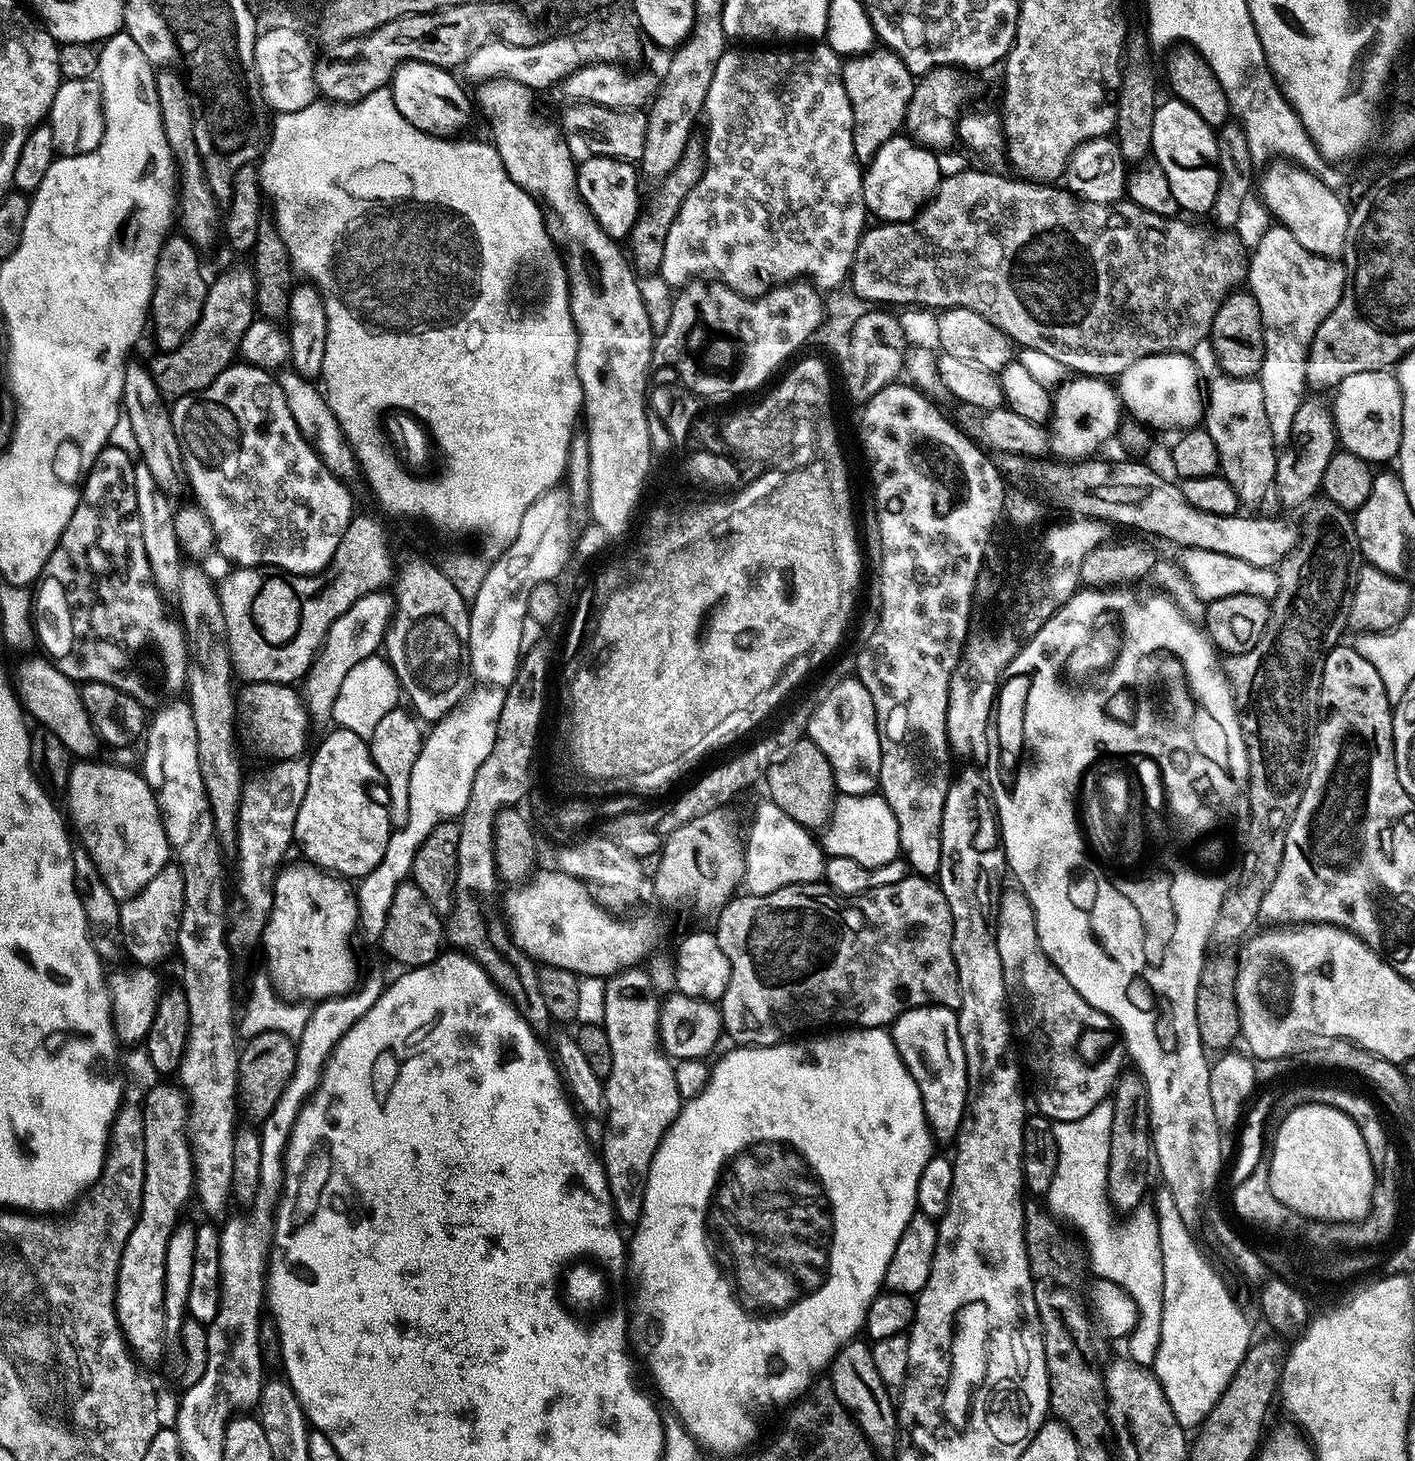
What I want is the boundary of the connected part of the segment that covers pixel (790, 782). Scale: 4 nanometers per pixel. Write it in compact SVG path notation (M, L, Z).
M800 739L784 756L771 764L766 773L767 782L768 792L772 795L771 803L790 818L794 818L796 824L801 824L806 830L820 830L828 824L838 793L830 762L813 740Z

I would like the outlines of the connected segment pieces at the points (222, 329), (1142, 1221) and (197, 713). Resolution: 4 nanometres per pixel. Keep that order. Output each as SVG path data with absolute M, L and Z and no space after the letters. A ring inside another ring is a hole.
M246 263L232 264L209 283L202 318L178 350L160 352L150 363L154 382L165 398L177 398L202 390L237 359L242 334L250 330L256 308L256 273Z
M1105 1098L1098 1106L1094 1106L1094 1110L1090 1110L1090 1115L1094 1120L1098 1118L1096 1124L1094 1122L1088 1124L1088 1120L1083 1116L1077 1120L1057 1120L1051 1125L1052 1136L1056 1139L1056 1160L1054 1156L1054 1167L1046 1193L1046 1207L1053 1216L1064 1222L1069 1220L1080 1231L1079 1239L1086 1245L1087 1263L1090 1265L1091 1271L1093 1268L1097 1272L1100 1280L1109 1280L1122 1286L1122 1290L1126 1290L1126 1294L1130 1294L1130 1298L1136 1296L1134 1302L1140 1300L1140 1296L1144 1296L1144 1304L1148 1304L1148 1308L1152 1308L1152 1312L1156 1312L1156 1332L1162 1334L1164 1279L1162 1278L1162 1250L1160 1249L1160 1221L1151 1207L1140 1206L1125 1219L1128 1221L1116 1232L1115 1226L1112 1225L1110 1216L1112 1212L1107 1194L1107 1159L1110 1156L1110 1146L1108 1145L1110 1136L1100 1134L1102 1130L1106 1132L1111 1128L1111 1124L1106 1124L1106 1118L1112 1116L1111 1099ZM1088 1138L1098 1138L1096 1146L1105 1146L1105 1148L1098 1148L1098 1150L1090 1152L1090 1156L1088 1156Z
M196 560L185 561L180 570L179 586L176 591L178 597L178 618L184 627L184 636L187 638L188 653L191 664L188 667L188 682L186 696L194 718L196 738L198 746L198 762L202 782L206 790L208 808L211 810L211 818L214 820L216 840L219 843L221 855L230 860L238 854L238 818L242 793L246 785L246 778L242 776L242 766L234 746L234 726L236 724L236 704L232 692L230 680L234 678L231 652L228 648L228 631L226 630L226 618L222 613L219 589L215 581L199 565Z

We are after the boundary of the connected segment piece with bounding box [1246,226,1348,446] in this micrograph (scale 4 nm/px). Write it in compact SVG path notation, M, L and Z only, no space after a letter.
M1275 227L1266 229L1261 234L1252 256L1250 252L1250 259L1247 261L1246 288L1258 302L1264 331L1264 357L1258 379L1262 386L1262 402L1266 402L1266 422L1270 422L1270 434L1276 445L1284 446L1292 439L1294 414L1298 414L1298 406L1302 406L1310 388L1306 378L1306 362L1312 339L1318 326L1326 322L1330 310L1338 306L1344 293L1344 284L1348 281L1348 272L1345 265L1344 268L1340 265L1339 259L1314 254L1306 250L1306 246L1302 246L1302 242L1298 242L1298 238L1294 238L1294 234L1290 234L1288 228Z

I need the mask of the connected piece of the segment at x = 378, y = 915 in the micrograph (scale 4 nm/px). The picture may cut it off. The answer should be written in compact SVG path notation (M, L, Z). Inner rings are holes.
M491 682L473 683L463 703L427 729L420 745L418 758L414 758L414 770L410 770L410 806L408 815L403 817L401 823L404 825L401 828L399 825L393 831L391 838L386 842L386 854L382 854L382 862L378 862L378 866L374 866L374 870L370 870L370 874L359 881L360 889L356 888L354 892L358 932L360 928L362 939L379 941L382 930L386 926L386 914L390 914L390 902L394 902L394 892L398 890L400 884L411 877L418 850L438 825L455 821L462 814L462 810L466 810L466 802L470 799L470 786L474 786L474 774L478 774L478 766L482 766L490 750L494 750L496 723L502 714L502 702L507 693L508 689L494 686Z

